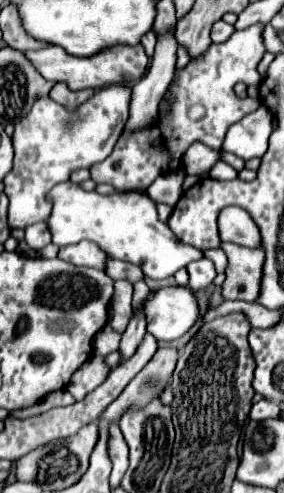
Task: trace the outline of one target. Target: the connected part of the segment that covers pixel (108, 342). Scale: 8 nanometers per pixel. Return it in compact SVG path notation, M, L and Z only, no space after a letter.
M104 326L94 338L94 352L100 356L106 356L118 350L118 344L120 344L120 334L114 334L112 326Z

